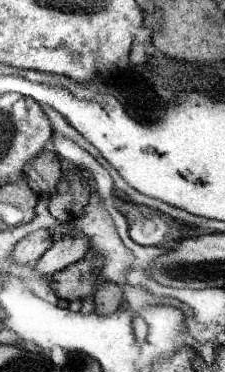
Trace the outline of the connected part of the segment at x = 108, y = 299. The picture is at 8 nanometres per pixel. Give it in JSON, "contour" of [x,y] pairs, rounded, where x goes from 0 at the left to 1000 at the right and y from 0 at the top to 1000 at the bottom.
{"contour":[[[431,763],[422,769],[422,839],[431,844],[502,844],[511,833],[529,833],[538,812],[547,812],[547,785],[502,769],[502,763]]]}

